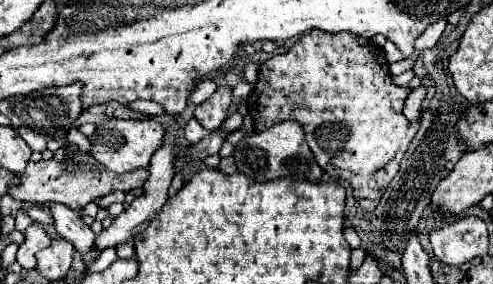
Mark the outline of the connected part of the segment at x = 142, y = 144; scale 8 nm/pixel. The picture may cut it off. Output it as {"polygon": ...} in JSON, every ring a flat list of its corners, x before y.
{"polygon":[[113,119,95,129,95,133,89,137,91,141,91,155,109,171,115,173,127,173,139,167,147,167,153,151,161,145,163,141,163,127,161,123,149,119,149,121,135,121,135,119]]}

